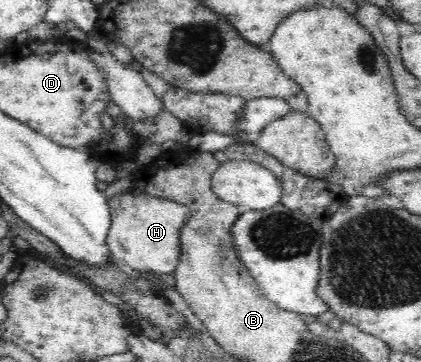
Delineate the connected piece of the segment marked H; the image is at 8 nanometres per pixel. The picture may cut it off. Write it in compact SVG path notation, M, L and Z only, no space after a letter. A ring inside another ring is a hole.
M120 193L108 198L110 225L105 244L111 255L123 260L129 268L155 274L174 274L178 267L182 250L182 230L191 219L191 209L183 203L153 197L147 193Z

